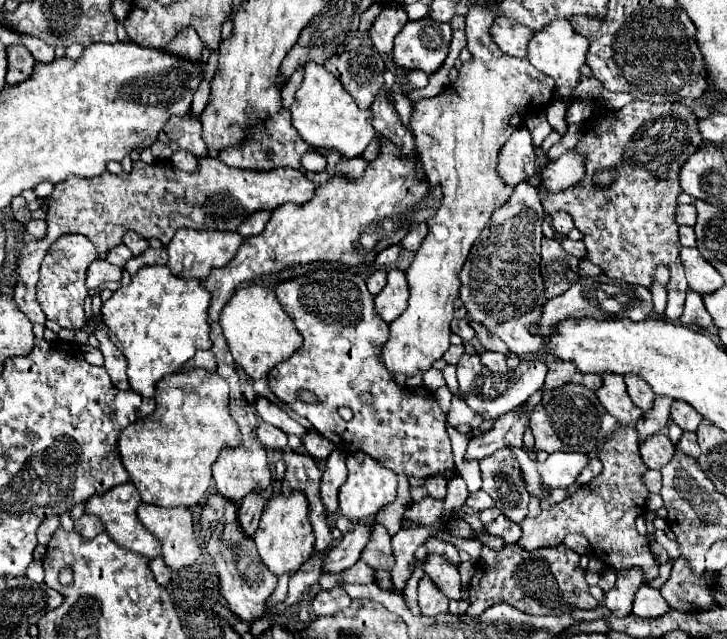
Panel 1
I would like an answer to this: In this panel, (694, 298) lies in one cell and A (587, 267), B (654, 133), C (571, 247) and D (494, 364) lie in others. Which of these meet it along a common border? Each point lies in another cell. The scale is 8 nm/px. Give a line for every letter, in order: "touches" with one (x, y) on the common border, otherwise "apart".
A: apart
B: touches (684, 304)
C: apart
D: apart

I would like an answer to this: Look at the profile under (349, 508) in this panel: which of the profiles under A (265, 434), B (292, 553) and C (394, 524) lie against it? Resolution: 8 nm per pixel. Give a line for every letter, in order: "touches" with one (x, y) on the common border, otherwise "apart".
A: apart
B: apart
C: touches (396, 495)

